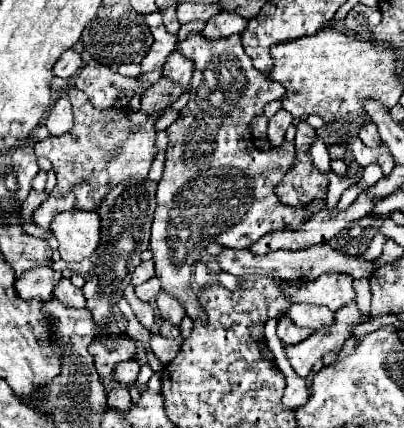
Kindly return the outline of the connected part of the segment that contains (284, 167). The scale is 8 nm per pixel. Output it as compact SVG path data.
M189 33L187 39L179 43L179 51L189 59L193 59L197 69L191 79L193 81L191 99L183 107L179 119L167 129L169 147L167 147L167 161L163 171L165 181L159 181L159 189L157 189L157 209L151 227L151 251L161 287L177 301L181 301L181 305L185 307L191 319L203 319L203 309L199 307L197 293L191 287L191 275L193 275L193 265L201 259L201 251L211 241L217 241L223 247L247 249L269 231L287 225L299 227L299 219L307 219L307 215L325 209L325 201L311 203L311 207L299 211L279 203L273 189L275 183L279 183L279 179L283 179L283 175L289 171L295 159L295 145L283 143L281 147L275 147L271 151L261 151L253 143L249 123L257 115L257 109L259 113L263 113L267 103L283 99L287 91L281 83L271 81L259 75L259 71L255 71L251 59L247 57L241 45L241 37L231 35L225 39L209 41L203 39L201 33Z

